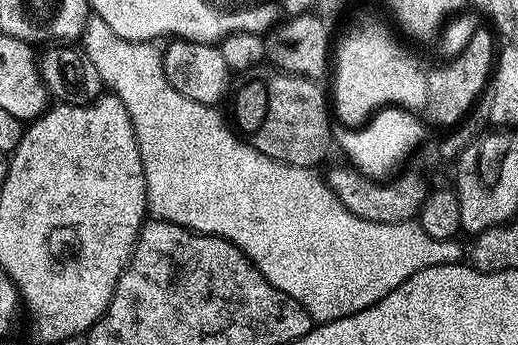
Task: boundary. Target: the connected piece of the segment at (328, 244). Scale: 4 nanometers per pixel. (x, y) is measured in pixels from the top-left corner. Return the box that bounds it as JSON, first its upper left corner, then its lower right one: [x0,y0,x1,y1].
[80,17,464,324]

